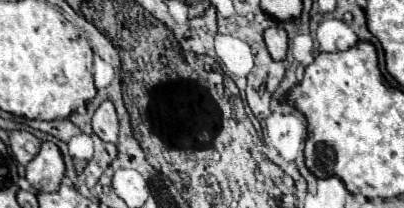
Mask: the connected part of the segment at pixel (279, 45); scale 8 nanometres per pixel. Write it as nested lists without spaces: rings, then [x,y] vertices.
[[[269,27],[265,31],[265,43],[273,59],[281,61],[287,55],[287,33],[283,27]]]

